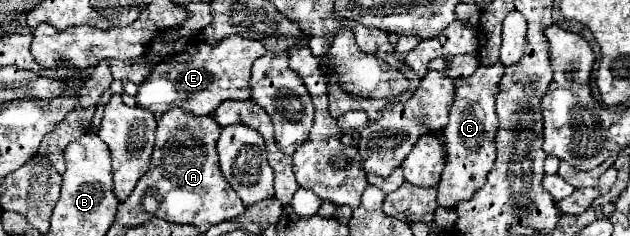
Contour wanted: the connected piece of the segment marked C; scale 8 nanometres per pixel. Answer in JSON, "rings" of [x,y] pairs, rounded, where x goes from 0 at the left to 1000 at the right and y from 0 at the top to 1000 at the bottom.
{"rings":[[[789,258],[779,284],[760,284],[748,326],[722,343],[722,436],[716,453],[713,530],[703,547],[706,623],[710,623],[710,691],[694,784],[694,860],[703,886],[719,886],[725,860],[741,852],[760,809],[773,733],[783,716],[789,674],[786,648],[786,564],[792,547],[786,487],[786,411],[792,394],[792,343],[798,326],[802,275]]]}

